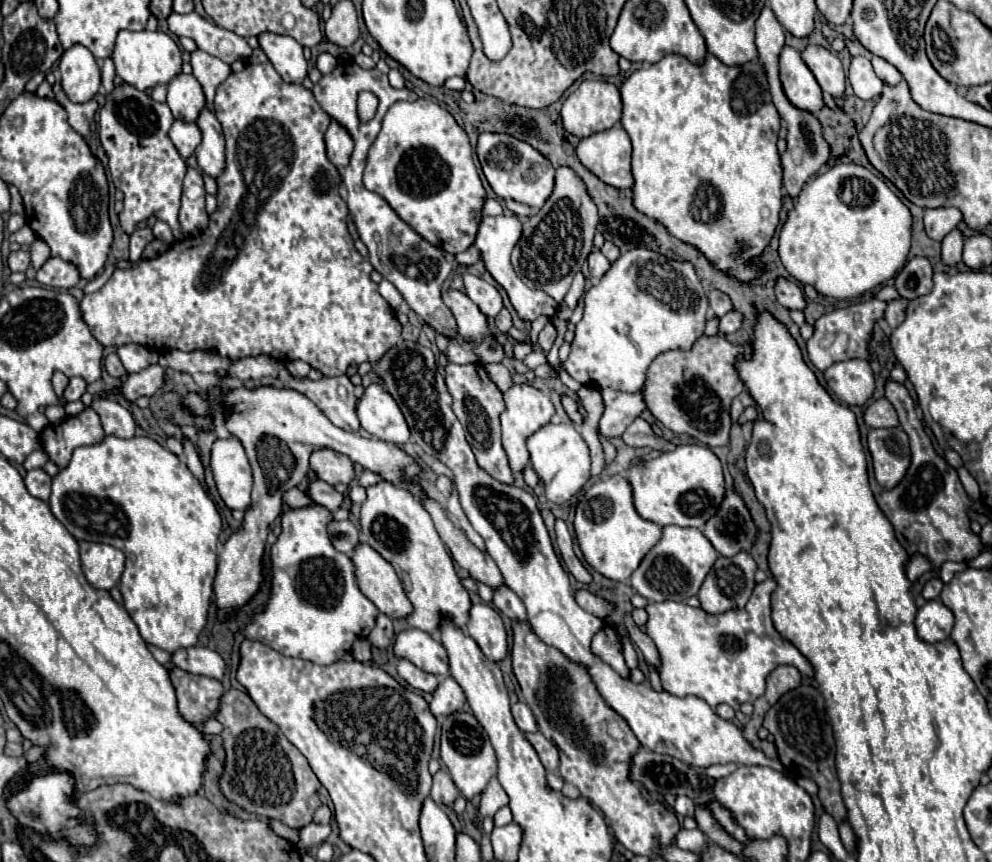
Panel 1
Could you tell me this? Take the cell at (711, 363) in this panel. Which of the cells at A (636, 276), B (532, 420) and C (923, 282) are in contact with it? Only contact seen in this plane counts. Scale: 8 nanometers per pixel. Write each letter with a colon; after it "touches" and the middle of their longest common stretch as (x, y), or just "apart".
A: touches (666, 352)
B: apart
C: apart

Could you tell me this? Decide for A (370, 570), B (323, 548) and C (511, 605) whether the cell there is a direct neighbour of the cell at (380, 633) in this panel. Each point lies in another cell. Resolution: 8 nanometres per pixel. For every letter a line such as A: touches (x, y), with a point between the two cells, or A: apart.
A: touches (388, 616)
B: touches (374, 626)
C: apart

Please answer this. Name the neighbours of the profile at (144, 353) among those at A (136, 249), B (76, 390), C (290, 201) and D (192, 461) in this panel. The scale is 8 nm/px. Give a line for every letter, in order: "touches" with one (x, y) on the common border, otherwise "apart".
A: apart
B: apart
C: touches (140, 344)
D: apart

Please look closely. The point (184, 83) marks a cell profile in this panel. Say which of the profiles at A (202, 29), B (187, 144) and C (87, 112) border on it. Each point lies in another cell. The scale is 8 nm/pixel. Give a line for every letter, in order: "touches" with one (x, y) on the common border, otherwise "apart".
A: apart
B: touches (185, 122)
C: apart

